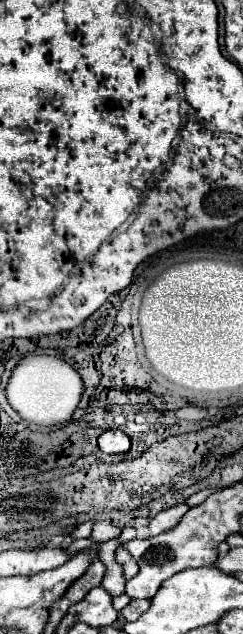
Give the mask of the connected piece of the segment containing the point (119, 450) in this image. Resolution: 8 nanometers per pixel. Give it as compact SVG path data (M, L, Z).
M107 430L99 436L99 448L107 454L125 454L131 448L129 436L121 430Z

